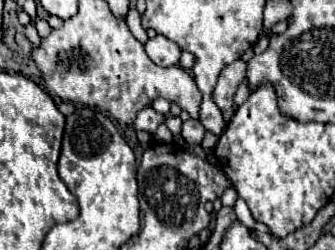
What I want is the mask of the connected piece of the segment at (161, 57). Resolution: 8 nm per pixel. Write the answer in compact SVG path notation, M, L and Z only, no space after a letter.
M157 34L155 38L149 38L145 42L145 50L147 50L147 56L159 66L173 66L179 62L179 56L181 56L179 46L161 34Z

